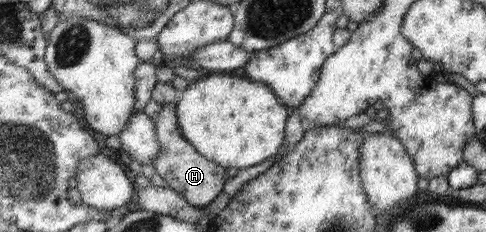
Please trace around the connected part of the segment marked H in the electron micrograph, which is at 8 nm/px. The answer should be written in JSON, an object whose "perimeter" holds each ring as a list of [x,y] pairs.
{"perimeter":[[[167,102],[163,104],[157,113],[156,132],[162,141],[160,155],[154,159],[155,172],[166,180],[166,184],[180,192],[189,203],[204,210],[205,206],[213,204],[218,195],[224,194],[225,185],[228,183],[228,167],[206,158],[196,147],[182,135],[182,129],[178,125],[177,103]]]}

